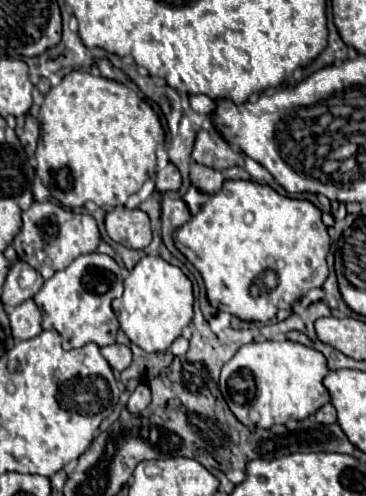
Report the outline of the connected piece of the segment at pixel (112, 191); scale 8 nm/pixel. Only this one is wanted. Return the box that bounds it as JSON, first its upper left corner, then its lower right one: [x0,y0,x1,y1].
[35,70,165,208]

